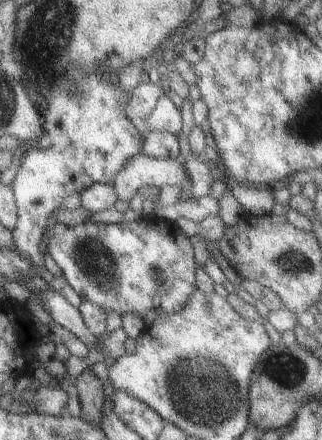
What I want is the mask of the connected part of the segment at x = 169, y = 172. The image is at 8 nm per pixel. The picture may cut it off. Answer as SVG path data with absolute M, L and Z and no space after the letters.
M138 151L114 175L113 189L120 200L128 201L139 188L155 186L160 189L165 185L176 186L178 190L191 188L186 170L176 159L155 159Z

